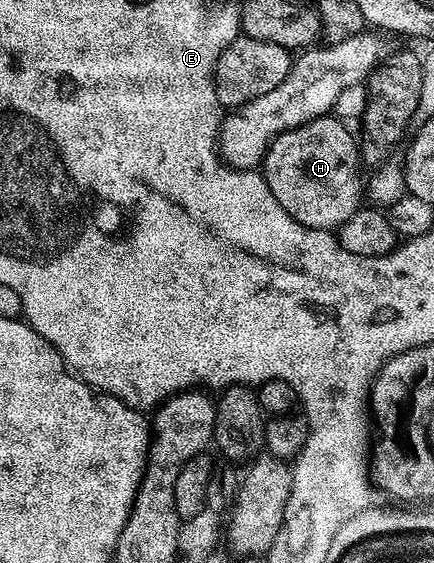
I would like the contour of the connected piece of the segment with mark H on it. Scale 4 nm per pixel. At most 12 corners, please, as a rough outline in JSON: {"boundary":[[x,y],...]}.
{"boundary":[[332,114],[277,135],[263,174],[304,227],[363,203],[358,140]]}

